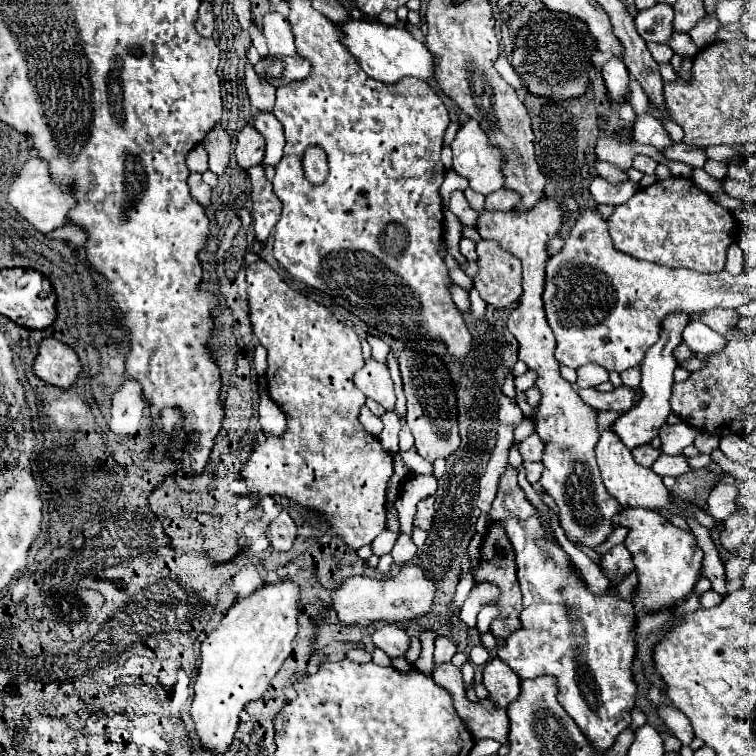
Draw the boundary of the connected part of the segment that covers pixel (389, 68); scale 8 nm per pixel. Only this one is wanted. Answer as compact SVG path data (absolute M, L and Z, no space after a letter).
M354 18L340 22L338 28L342 32L342 36L340 36L342 44L356 58L360 68L366 74L370 74L374 80L398 82L402 76L416 76L422 80L428 80L434 76L432 56L430 56L428 48L424 48L422 42L414 40L406 28L394 28L394 26L384 26L380 22L354 20Z

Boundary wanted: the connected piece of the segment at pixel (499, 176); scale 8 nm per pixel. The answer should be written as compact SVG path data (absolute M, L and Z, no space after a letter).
M468 120L460 126L454 142L450 144L454 152L454 170L468 178L470 188L480 194L492 194L504 186L504 174L502 174L502 152L488 144L488 136L482 132L476 120Z

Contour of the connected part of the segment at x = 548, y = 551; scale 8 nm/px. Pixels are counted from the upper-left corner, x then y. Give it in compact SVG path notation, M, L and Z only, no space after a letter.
M508 466L504 478L500 480L498 496L492 504L490 518L494 522L502 522L510 536L510 542L516 550L518 562L518 582L524 594L524 610L522 610L522 628L504 640L504 646L498 650L498 658L508 664L522 680L536 678L544 674L552 674L558 680L558 702L572 716L578 728L588 736L590 744L600 752L608 752L614 746L618 734L630 726L630 712L634 708L636 684L632 680L632 662L634 662L634 608L632 600L622 600L614 594L614 586L608 588L602 596L592 596L586 590L582 574L572 566L570 556L562 550L562 546L552 538L548 540L544 534L544 526L536 516L536 508L530 506L530 500L522 492L516 480L516 470Z

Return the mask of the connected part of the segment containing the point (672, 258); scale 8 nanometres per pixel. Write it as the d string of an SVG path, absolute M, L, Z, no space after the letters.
M666 178L638 190L626 204L616 206L608 218L614 246L638 260L696 272L722 272L726 250L734 242L738 222L688 178Z

